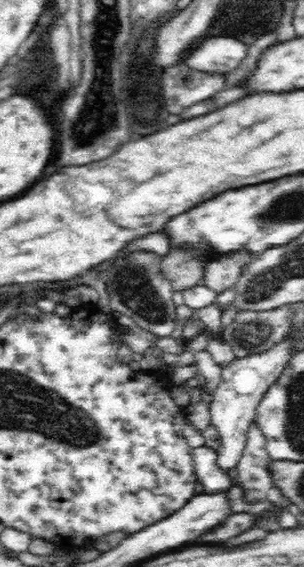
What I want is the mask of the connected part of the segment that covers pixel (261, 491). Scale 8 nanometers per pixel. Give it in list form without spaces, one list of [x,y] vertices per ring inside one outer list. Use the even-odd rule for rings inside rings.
[[[253,421],[247,429],[247,441],[245,449],[242,451],[241,459],[236,465],[238,483],[243,490],[243,499],[248,503],[257,503],[260,499],[267,497],[269,489],[273,488],[273,482],[271,482],[269,465],[270,455],[266,448],[266,439],[263,435],[260,427]]]

